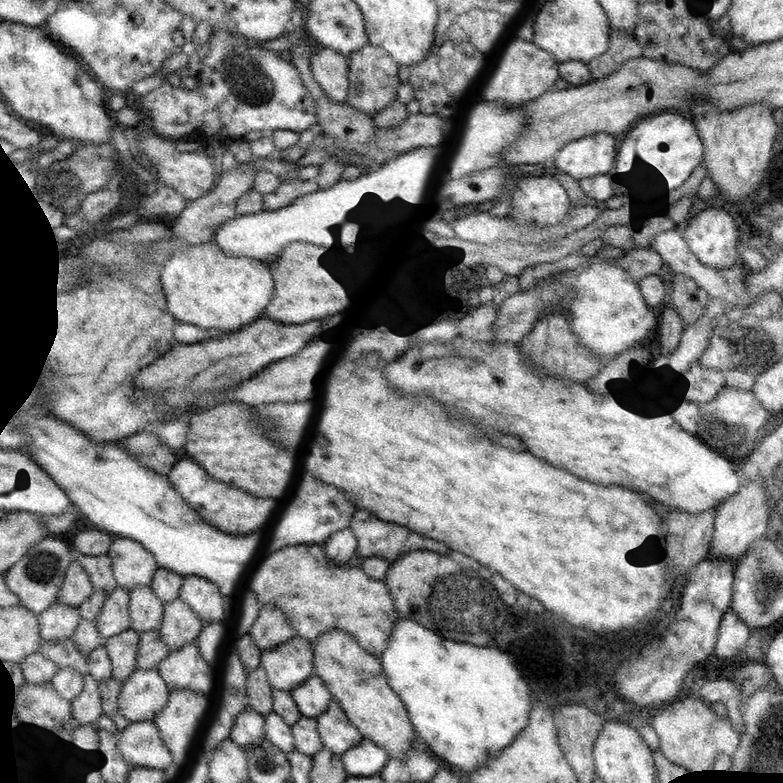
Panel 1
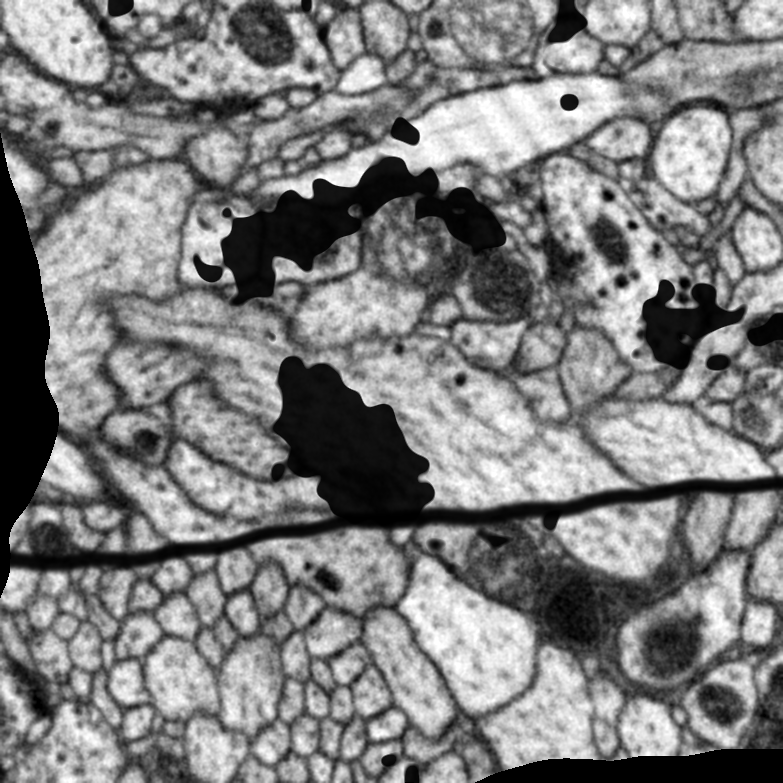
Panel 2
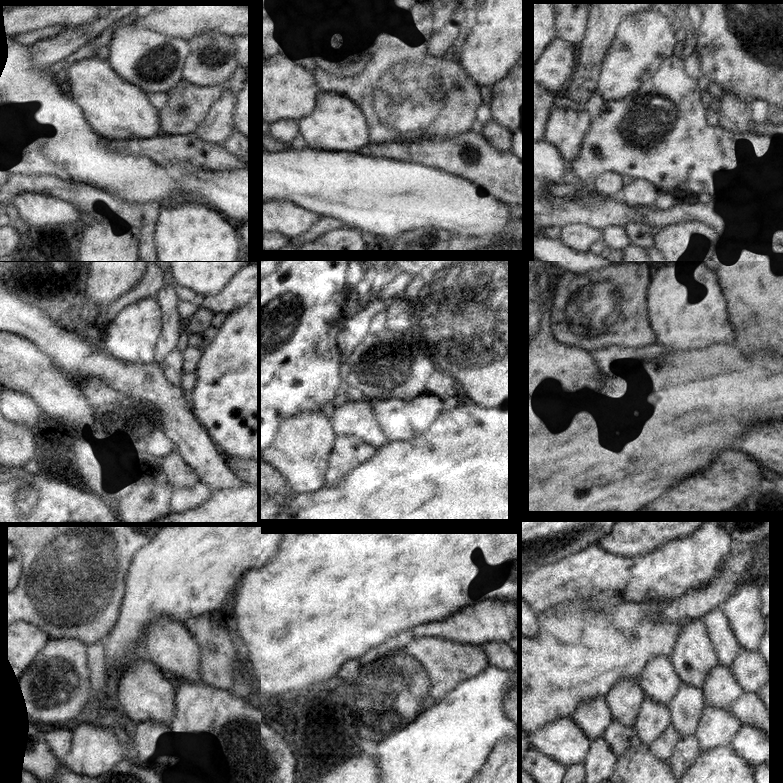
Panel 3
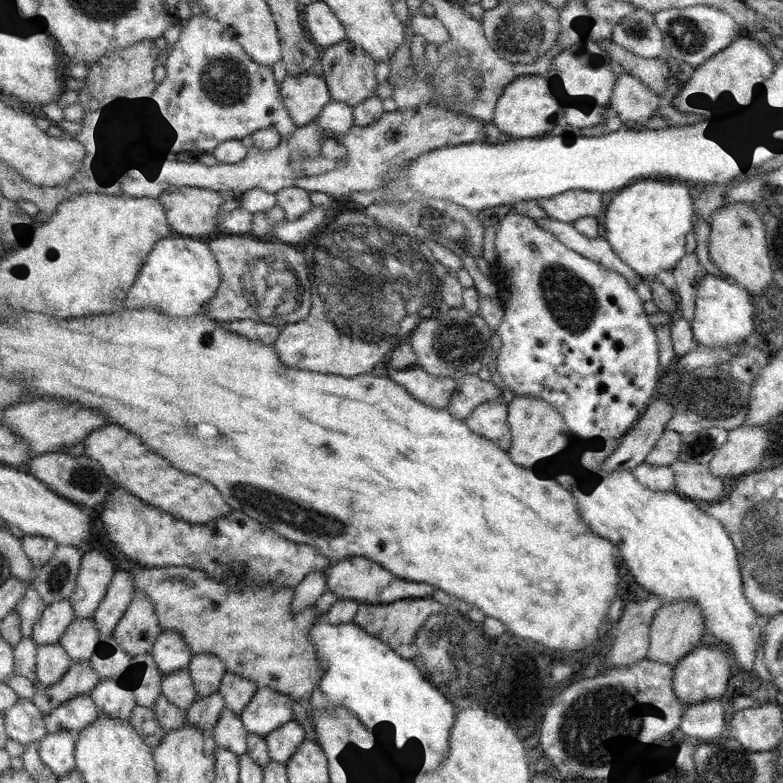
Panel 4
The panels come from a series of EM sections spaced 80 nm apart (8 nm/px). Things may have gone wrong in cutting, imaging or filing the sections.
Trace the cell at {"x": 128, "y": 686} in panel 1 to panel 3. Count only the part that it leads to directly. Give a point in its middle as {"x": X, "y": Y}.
{"x": 749, "y": 742}

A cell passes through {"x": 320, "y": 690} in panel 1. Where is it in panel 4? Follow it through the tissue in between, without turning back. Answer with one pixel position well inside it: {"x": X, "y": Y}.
{"x": 284, "y": 744}

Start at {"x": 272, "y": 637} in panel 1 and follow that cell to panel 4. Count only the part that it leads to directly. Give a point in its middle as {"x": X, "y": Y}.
{"x": 239, "y": 692}

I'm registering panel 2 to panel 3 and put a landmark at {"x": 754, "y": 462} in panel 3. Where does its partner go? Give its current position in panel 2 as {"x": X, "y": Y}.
{"x": 158, "y": 399}

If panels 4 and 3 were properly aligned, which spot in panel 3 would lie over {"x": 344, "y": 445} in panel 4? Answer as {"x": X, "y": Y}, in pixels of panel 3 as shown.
{"x": 494, "y": 474}

